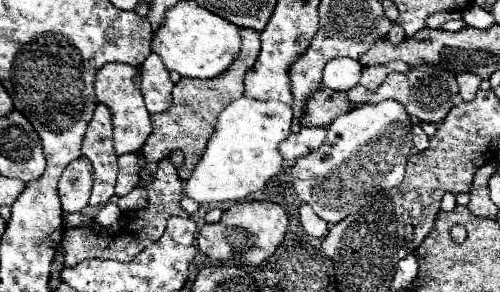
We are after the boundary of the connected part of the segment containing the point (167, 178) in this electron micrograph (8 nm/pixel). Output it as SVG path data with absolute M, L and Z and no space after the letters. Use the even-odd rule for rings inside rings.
M163 159L159 163L159 169L153 177L153 183L147 187L147 205L135 211L123 211L119 221L113 223L111 227L99 227L95 221L89 221L85 225L79 225L77 229L67 229L63 235L63 267L73 267L81 259L89 259L89 255L97 255L99 259L117 259L117 261L131 261L139 251L149 247L153 241L157 241L167 225L167 219L173 215L187 217L187 213L181 209L179 201L183 197L183 185L181 179L177 177L177 169L173 161Z

